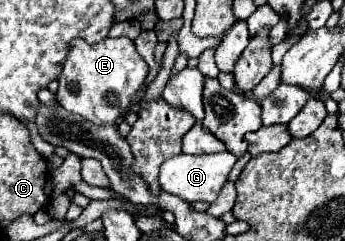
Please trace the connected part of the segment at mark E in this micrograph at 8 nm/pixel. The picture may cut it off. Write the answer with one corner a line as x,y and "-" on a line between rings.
105,38
97,44
73,40
69,56
59,76
57,102
71,114
97,126
113,126
117,118
129,108
131,98
143,90
149,66
135,50
129,38

